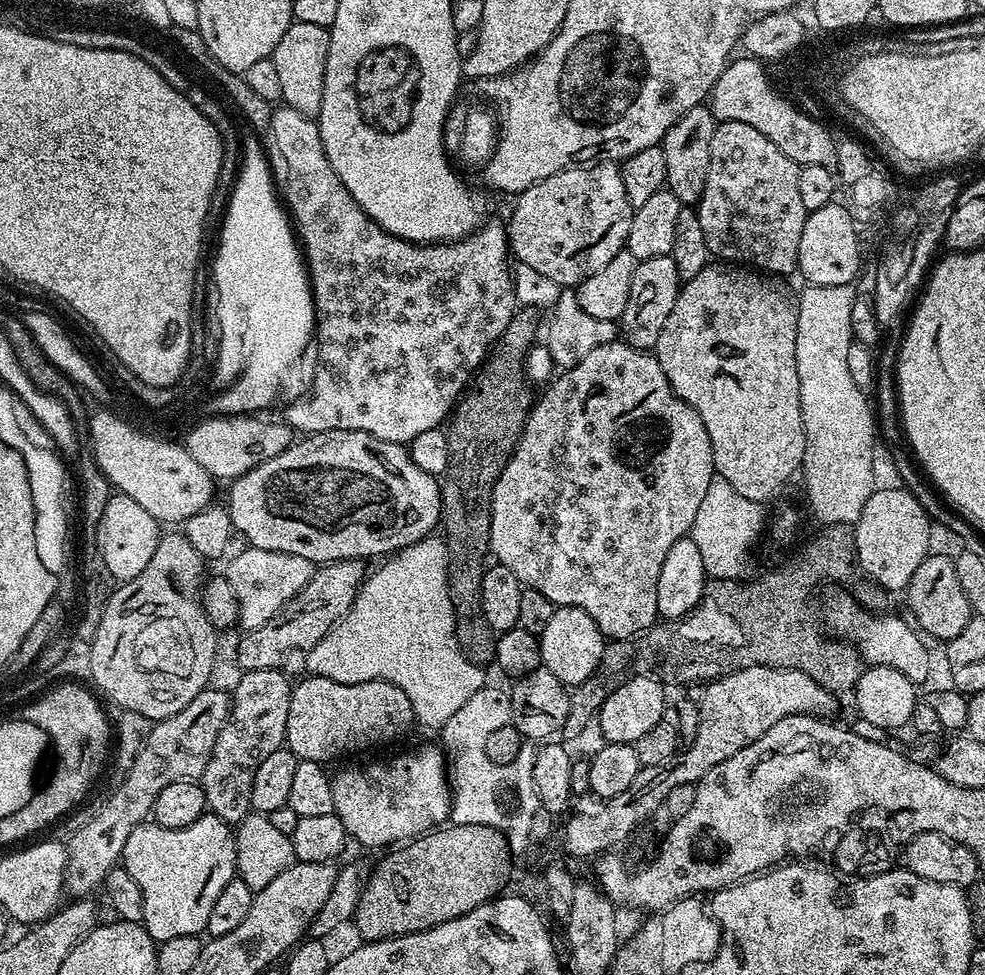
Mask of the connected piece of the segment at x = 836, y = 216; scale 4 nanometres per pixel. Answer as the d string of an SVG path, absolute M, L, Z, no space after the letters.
M833 202L808 213L806 226L802 226L802 239L798 242L799 275L808 279L809 285L842 286L852 284L862 271L862 247L856 233L857 221L840 205Z

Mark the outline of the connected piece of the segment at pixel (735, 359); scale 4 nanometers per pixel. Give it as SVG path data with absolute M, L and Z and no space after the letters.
M709 262L695 278L683 281L678 298L674 302L674 310L670 310L670 318L666 318L666 326L662 326L662 334L658 334L658 342L654 355L662 366L662 374L670 382L670 386L690 407L695 408L702 418L702 426L706 426L706 434L710 434L710 446L714 454L716 476L730 482L742 498L768 502L768 499L791 478L801 471L806 450L806 434L802 426L802 402L798 394L798 362L796 361L796 339L798 338L798 303L790 289L784 285L783 279L772 274L761 274L744 266L729 266L724 262Z

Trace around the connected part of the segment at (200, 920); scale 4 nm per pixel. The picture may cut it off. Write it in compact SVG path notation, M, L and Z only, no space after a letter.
M209 810L185 828L164 828L155 822L145 822L130 830L122 866L130 878L138 882L138 890L142 890L142 923L152 940L163 942L170 938L200 936L207 929L210 910L218 894L222 894L226 882L236 876L236 838L230 825Z

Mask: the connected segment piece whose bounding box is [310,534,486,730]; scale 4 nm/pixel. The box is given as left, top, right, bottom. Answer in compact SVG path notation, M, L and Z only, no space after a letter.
M433 534L425 537L424 540L414 542L409 548L401 548L395 554L389 555L383 561L381 568L376 568L367 573L364 578L364 583L360 585L358 594L354 598L354 602L350 606L350 610L342 619L329 630L322 638L322 642L318 642L314 649L314 657L316 656L316 665L310 668L311 675L321 676L322 678L330 678L334 682L346 682L353 684L354 682L370 682L371 680L385 680L394 686L398 686L398 690L402 690L406 694L406 698L410 698L410 706L412 707L412 715L417 721L420 720L428 728L440 730L448 718L453 717L455 713L467 701L470 696L484 687L486 679L485 669L479 663L467 660L460 653L458 638L452 633L452 620L448 620L448 612L452 609L452 603L448 597L448 546L447 543L439 535Z

